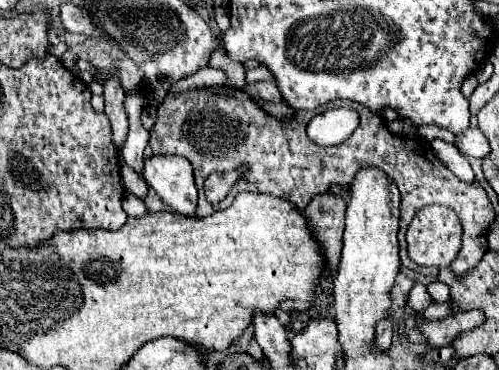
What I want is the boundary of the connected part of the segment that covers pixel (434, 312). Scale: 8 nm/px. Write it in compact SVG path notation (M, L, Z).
M429 303L429 307L427 307L423 313L425 313L427 319L441 319L441 317L449 315L447 303L443 303L443 305L439 305L439 303Z

